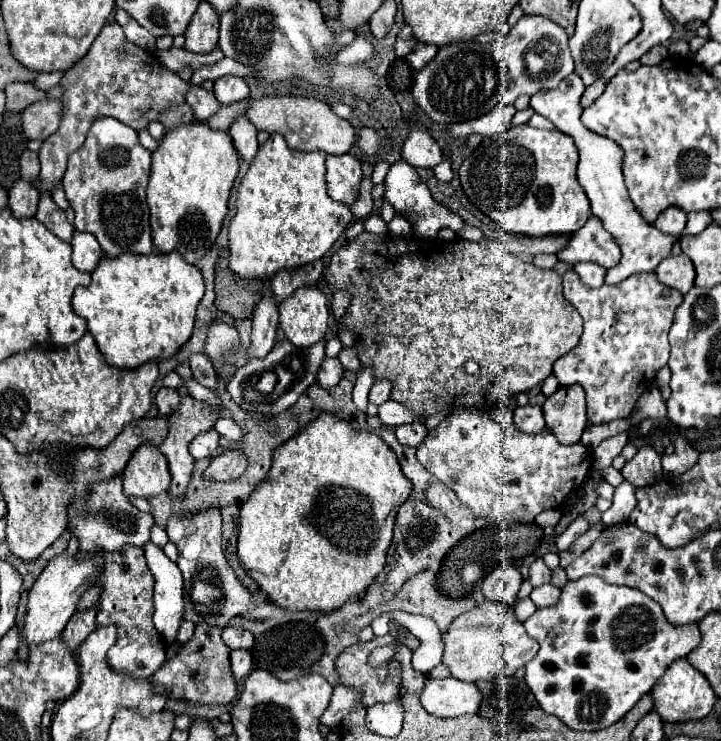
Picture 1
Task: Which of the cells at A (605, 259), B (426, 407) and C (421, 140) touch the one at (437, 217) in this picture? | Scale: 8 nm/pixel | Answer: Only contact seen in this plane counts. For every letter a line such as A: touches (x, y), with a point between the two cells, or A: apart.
A: apart
B: touches (424, 239)
C: touches (408, 163)

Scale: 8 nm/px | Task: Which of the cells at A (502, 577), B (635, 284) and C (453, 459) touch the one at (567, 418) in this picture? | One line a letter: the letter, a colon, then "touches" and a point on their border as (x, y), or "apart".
A: apart
B: touches (585, 397)
C: touches (558, 440)

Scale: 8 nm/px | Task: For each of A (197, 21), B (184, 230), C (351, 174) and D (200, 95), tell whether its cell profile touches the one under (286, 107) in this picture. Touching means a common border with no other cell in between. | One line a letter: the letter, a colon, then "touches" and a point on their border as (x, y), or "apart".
A: apart
B: touches (215, 128)
C: touches (338, 155)
D: touches (214, 113)

